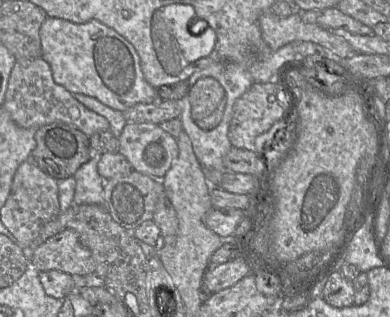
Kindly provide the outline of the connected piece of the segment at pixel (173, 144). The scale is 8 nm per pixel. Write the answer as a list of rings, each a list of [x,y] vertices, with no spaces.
[[[127,123],[119,137],[119,153],[131,163],[134,171],[163,178],[179,155],[179,147],[175,137],[154,123]]]

